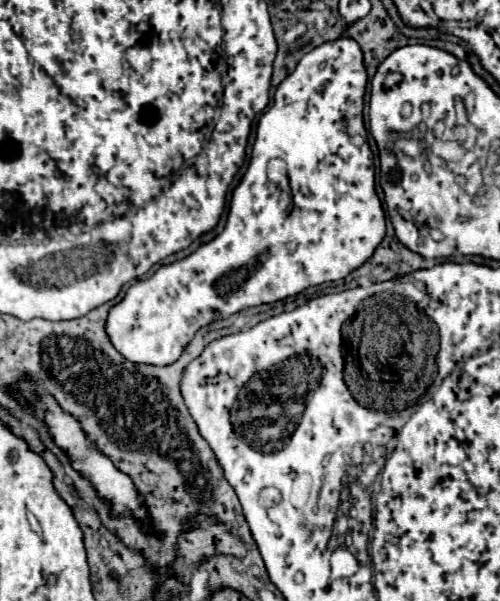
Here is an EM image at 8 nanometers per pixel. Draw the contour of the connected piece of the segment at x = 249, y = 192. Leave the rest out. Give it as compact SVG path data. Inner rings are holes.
M342 37L342 39L336 39L336 41L324 43L324 45L316 47L316 49L312 49L310 53L306 53L300 59L300 63L296 65L294 73L290 73L278 85L276 95L274 95L274 105L258 121L256 141L254 141L254 147L252 147L252 159L250 159L250 165L248 165L242 181L232 191L230 211L228 211L228 219L226 219L226 225L224 225L222 233L216 235L212 241L200 245L192 255L188 255L188 257L184 257L184 259L180 259L176 263L162 265L152 277L136 281L126 291L124 299L120 303L116 303L116 305L110 307L104 331L108 335L108 341L116 347L116 351L120 351L132 363L146 363L146 365L160 365L160 367L162 365L172 365L182 355L182 351L186 349L186 345L192 341L192 337L196 335L196 331L202 329L204 325L212 323L214 319L220 321L220 319L226 319L226 317L230 317L230 315L234 315L234 313L238 313L242 309L258 307L258 305L264 305L264 303L274 303L274 301L286 299L290 295L296 295L296 293L312 287L312 285L320 285L324 281L344 279L348 273L352 273L354 269L358 269L360 265L364 265L372 257L372 253L376 251L376 247L382 243L382 239L386 235L386 217L384 217L382 203L380 203L380 199L376 195L376 189L374 189L374 157L372 157L370 145L366 141L366 129L362 127L362 117L360 117L360 113L362 113L362 99L364 99L364 91L366 91L366 81L368 81L368 75L366 75L366 67L364 67L360 45L356 41L352 41L352 39ZM346 111L350 111L350 119L360 117L360 121L354 125L354 127L358 127L360 133L350 133L348 131L350 121L344 119ZM268 159L286 159L288 173L290 173L290 193L266 191L266 165L268 165Z

